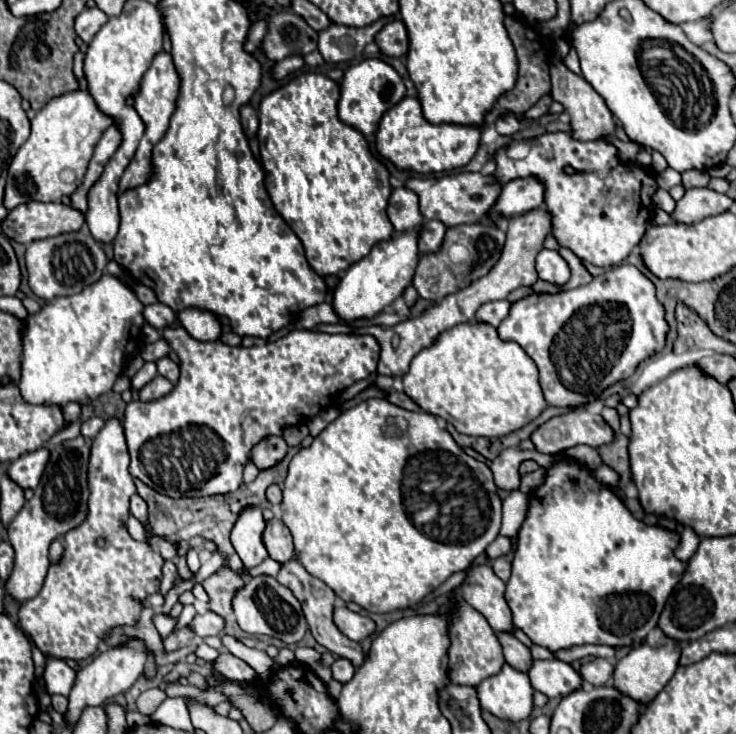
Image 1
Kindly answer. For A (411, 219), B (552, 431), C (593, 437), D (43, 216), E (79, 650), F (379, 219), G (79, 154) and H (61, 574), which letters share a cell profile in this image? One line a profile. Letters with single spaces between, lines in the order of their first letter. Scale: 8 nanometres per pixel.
A
B C
D
E H
F
G

